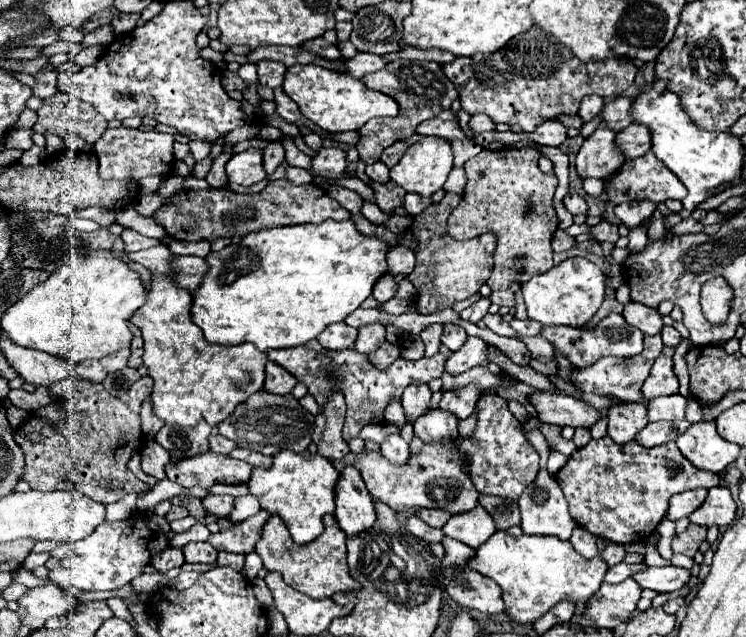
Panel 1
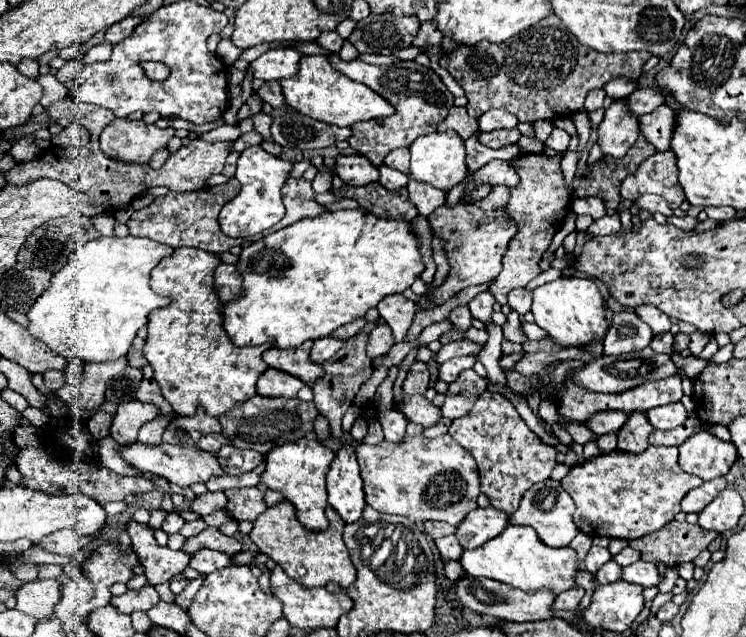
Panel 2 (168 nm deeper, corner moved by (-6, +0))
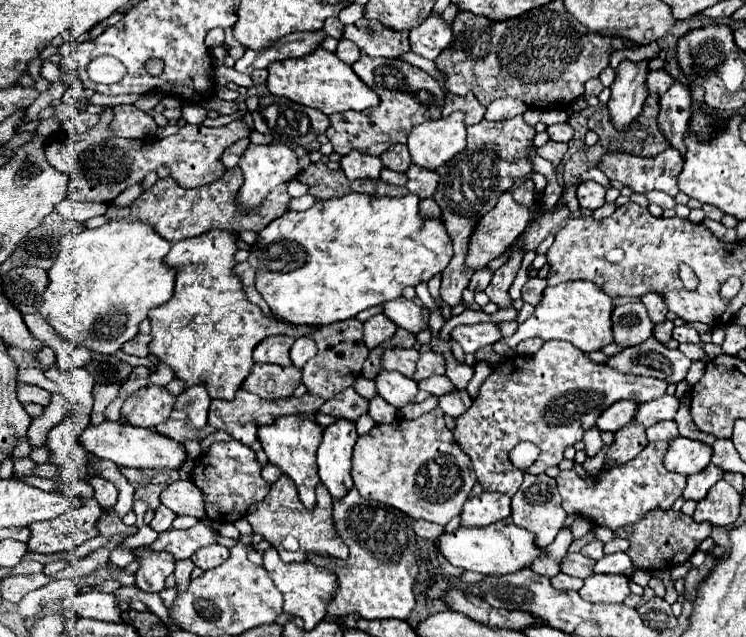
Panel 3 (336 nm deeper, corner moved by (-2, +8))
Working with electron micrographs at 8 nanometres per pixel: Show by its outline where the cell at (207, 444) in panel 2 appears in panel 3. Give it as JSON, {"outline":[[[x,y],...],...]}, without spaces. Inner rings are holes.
{"outline":[[[166,420],[166,422],[162,422],[162,424],[158,424],[156,426],[156,432],[160,432],[162,436],[168,436],[168,438],[172,438],[172,440],[178,440],[180,444],[182,442],[186,442],[186,440],[202,440],[202,438],[206,438],[208,434],[212,434],[212,432],[216,432],[210,424],[206,424],[204,428],[188,428],[188,424],[180,424],[178,420]]]}

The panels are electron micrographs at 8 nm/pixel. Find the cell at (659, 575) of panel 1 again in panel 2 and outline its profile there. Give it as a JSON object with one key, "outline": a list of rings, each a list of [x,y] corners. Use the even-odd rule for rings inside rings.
{"outline":[[[636,562],[630,564],[622,570],[622,580],[626,582],[634,582],[634,584],[642,584],[642,586],[660,586],[664,582],[664,578],[660,576],[658,568],[652,562]]]}

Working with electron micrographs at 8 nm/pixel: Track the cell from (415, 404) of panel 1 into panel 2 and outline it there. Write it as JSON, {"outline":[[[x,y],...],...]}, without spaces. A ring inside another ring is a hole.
{"outline":[[[416,360],[412,366],[410,366],[410,372],[404,380],[404,392],[406,394],[426,394],[428,390],[428,384],[430,384],[430,372],[428,372],[428,366],[420,360]]]}

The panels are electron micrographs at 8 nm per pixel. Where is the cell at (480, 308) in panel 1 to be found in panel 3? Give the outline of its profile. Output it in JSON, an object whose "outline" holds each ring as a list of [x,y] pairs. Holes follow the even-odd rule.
{"outline":[[[482,268],[482,270],[476,270],[472,280],[470,280],[470,290],[472,292],[480,292],[480,290],[486,290],[486,286],[490,284],[490,278],[492,278],[492,270],[490,268]]]}

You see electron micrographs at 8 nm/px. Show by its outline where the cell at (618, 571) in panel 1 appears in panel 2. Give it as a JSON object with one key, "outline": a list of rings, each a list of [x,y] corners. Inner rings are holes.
{"outline":[[[610,560],[608,564],[604,564],[604,566],[596,572],[596,580],[598,580],[600,584],[616,582],[616,580],[620,580],[620,570],[622,570],[622,566],[616,564],[614,560]]]}

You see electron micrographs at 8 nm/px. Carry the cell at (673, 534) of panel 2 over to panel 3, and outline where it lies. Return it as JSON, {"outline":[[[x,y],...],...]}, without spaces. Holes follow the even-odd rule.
{"outline":[[[652,510],[644,520],[638,520],[636,524],[628,524],[624,528],[618,528],[614,534],[618,538],[630,540],[630,548],[626,554],[630,560],[642,568],[642,570],[672,570],[678,564],[684,564],[690,560],[690,556],[696,552],[700,542],[710,536],[712,524],[708,522],[694,522],[692,516],[686,516],[682,512],[674,510]]]}

